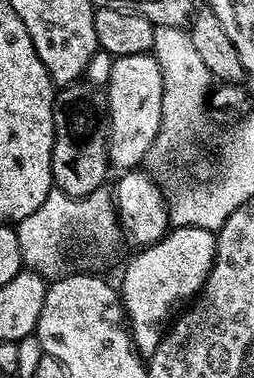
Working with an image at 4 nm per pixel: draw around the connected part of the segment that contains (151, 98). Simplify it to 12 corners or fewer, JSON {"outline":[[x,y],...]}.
{"outline":[[153,53],[119,55],[104,88],[110,165],[135,170],[160,133]]}

